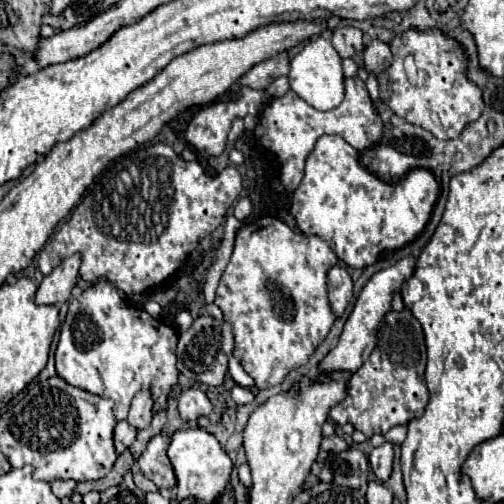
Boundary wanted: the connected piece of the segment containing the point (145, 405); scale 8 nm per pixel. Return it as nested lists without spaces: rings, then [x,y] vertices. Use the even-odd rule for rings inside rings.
[[[138,392],[132,400],[132,408],[128,414],[128,424],[136,430],[144,430],[152,420],[152,398],[150,392]]]

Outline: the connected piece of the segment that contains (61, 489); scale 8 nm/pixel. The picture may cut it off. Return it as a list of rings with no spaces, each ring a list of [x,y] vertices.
[[[54,480],[50,482],[52,486],[52,492],[58,496],[58,498],[66,498],[66,496],[72,496],[74,488],[76,488],[76,480]]]

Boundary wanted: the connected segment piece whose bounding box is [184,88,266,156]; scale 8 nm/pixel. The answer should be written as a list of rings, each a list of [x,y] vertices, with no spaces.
[[[242,88],[242,96],[236,102],[214,102],[202,108],[188,124],[184,138],[194,150],[218,156],[226,148],[232,120],[244,118],[248,112],[258,112],[258,108],[264,108],[264,104],[264,90]]]

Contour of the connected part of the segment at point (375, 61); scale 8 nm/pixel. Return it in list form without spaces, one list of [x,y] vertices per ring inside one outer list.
[[[372,40],[372,44],[364,50],[364,68],[368,70],[368,74],[378,76],[380,72],[386,72],[390,64],[392,64],[392,52],[388,44]]]

